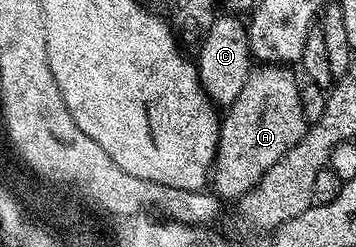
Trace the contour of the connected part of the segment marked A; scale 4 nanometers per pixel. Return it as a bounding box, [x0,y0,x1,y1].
[210,64,308,199]

